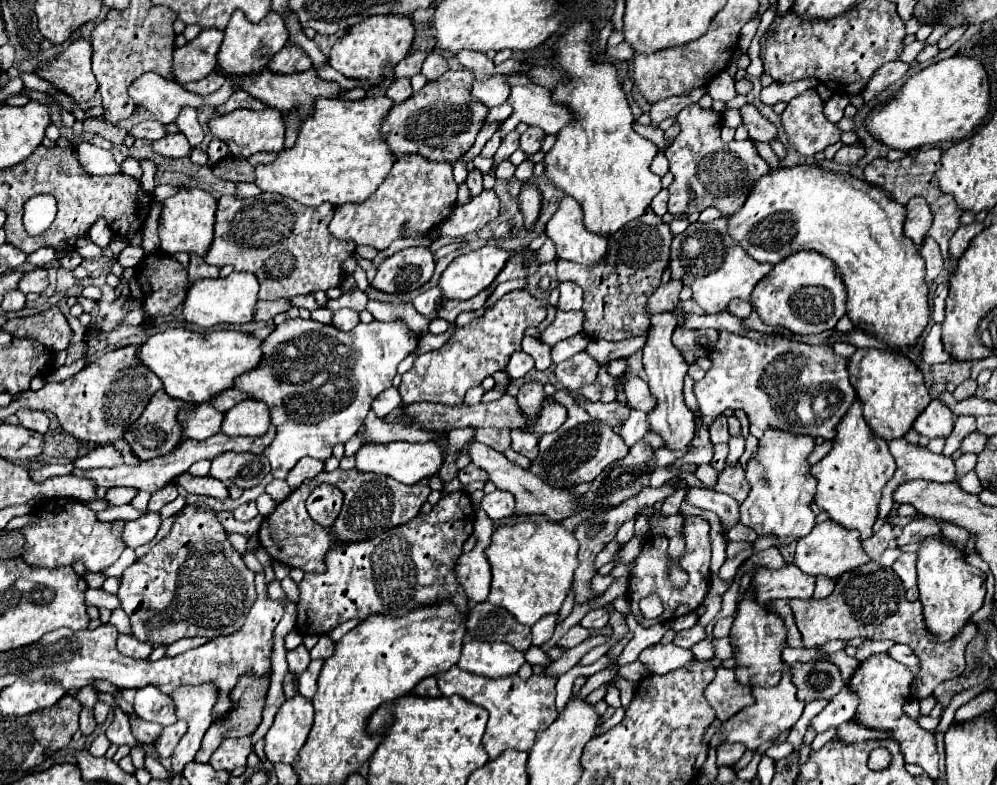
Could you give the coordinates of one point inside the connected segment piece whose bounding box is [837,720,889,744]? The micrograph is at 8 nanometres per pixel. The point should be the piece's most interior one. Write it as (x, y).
(849, 732)

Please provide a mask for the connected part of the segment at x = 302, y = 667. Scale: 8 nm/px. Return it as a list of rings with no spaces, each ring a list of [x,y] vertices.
[[[299,644],[297,648],[293,648],[293,650],[289,650],[287,652],[287,662],[289,662],[289,672],[295,676],[295,680],[301,676],[301,672],[305,672],[307,670],[307,666],[309,666],[309,650],[303,646],[303,644]]]

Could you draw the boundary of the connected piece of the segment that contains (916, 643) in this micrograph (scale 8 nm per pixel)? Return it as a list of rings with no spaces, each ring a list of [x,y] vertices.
[[[879,562],[863,564],[863,568],[855,568],[839,576],[839,580],[835,580],[835,590],[823,600],[789,600],[789,606],[793,608],[797,628],[803,634],[805,648],[821,646],[829,640],[851,638],[893,640],[899,644],[907,644],[921,660],[921,668],[911,690],[911,696],[917,700],[931,696],[939,682],[963,674],[965,648],[979,632],[977,626],[971,622],[959,636],[955,636],[955,640],[939,644],[939,640],[935,640],[935,636],[927,632],[921,602],[907,602],[905,588],[899,576],[893,572],[893,568],[883,568]]]

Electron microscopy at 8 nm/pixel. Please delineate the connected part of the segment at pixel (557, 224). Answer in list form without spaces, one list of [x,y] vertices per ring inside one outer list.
[[[565,196],[547,224],[547,236],[557,246],[557,258],[577,264],[597,264],[607,254],[607,238],[587,232],[581,204]]]

